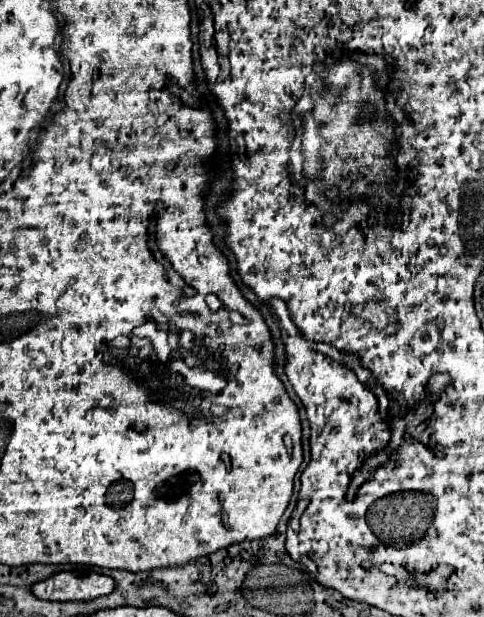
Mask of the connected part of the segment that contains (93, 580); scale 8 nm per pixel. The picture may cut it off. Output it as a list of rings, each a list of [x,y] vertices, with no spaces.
[[[58,572],[46,580],[40,580],[32,584],[30,592],[42,600],[94,600],[100,596],[106,596],[114,590],[114,580],[110,576],[90,572],[84,576],[72,574],[72,572]]]

